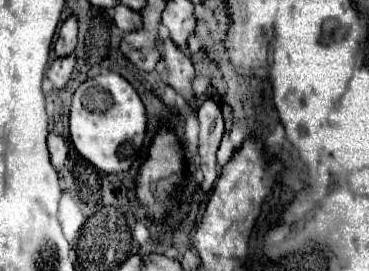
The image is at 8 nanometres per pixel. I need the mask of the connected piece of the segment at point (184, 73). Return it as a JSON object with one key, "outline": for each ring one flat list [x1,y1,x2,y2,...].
{"outline":[[158,40,158,44,162,46,162,58,166,62,166,70,168,70,168,86,172,86,188,104,190,114,196,114,196,96,192,90,192,80,194,80,194,66,190,62,190,58,170,40]]}

